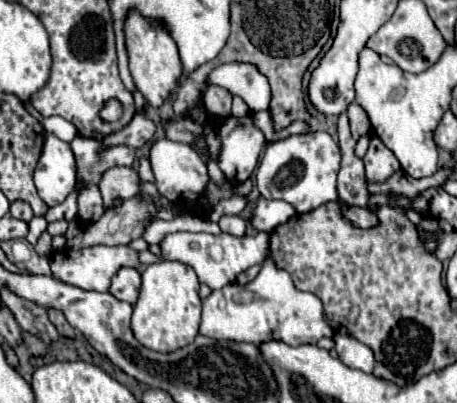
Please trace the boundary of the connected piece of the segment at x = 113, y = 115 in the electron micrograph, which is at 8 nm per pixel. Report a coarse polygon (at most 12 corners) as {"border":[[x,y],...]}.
{"border":[[110,100],[102,110],[102,120],[116,120],[122,114],[118,100]]}

